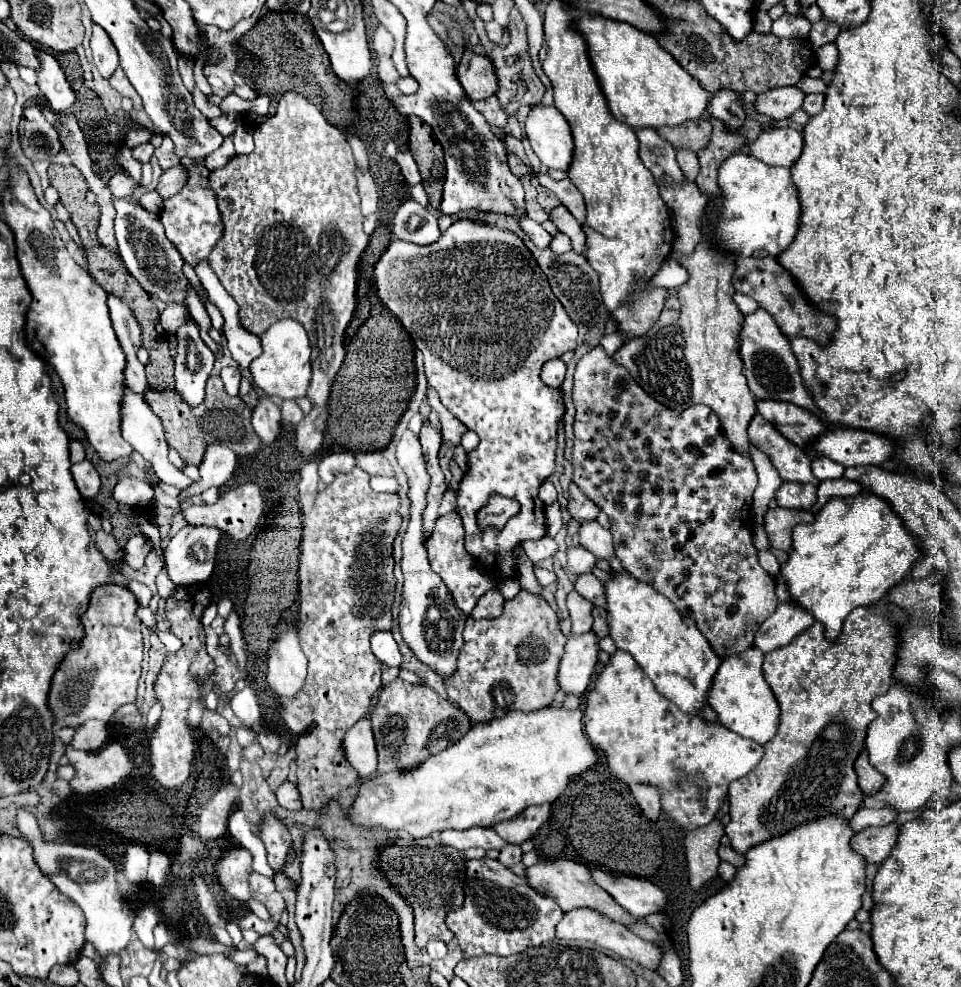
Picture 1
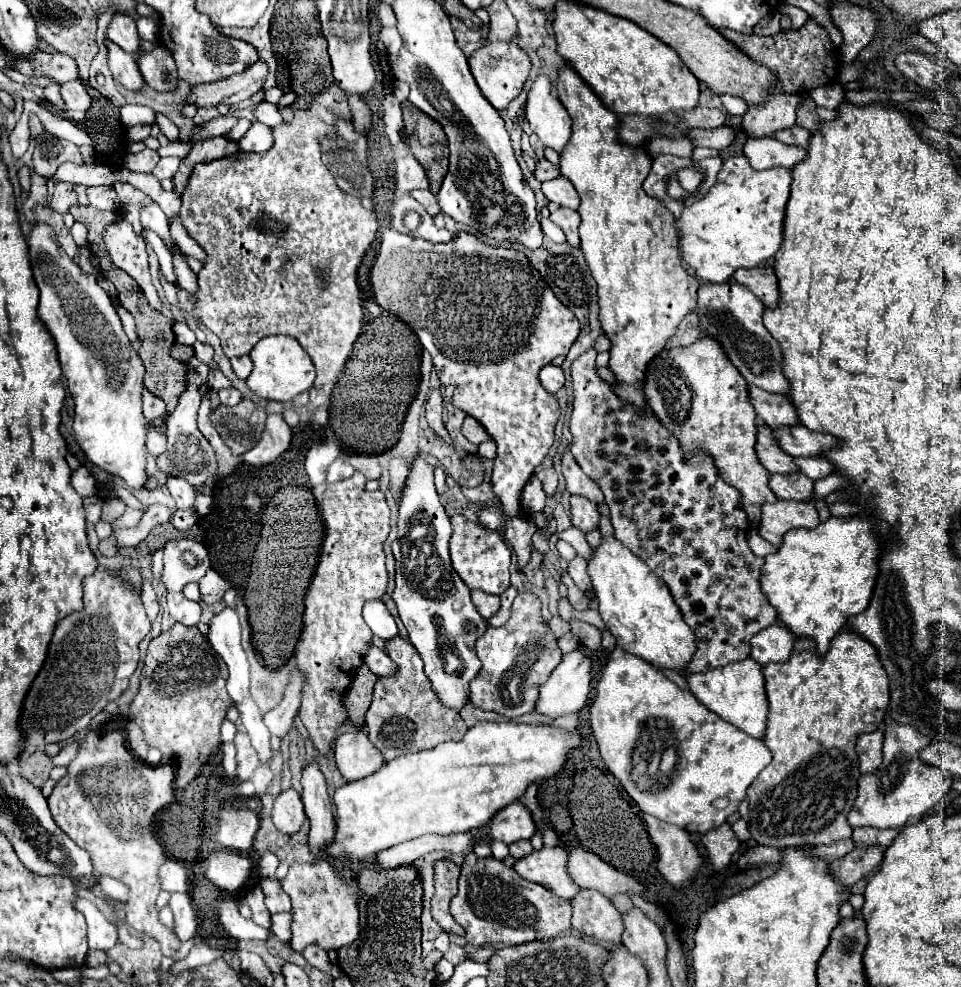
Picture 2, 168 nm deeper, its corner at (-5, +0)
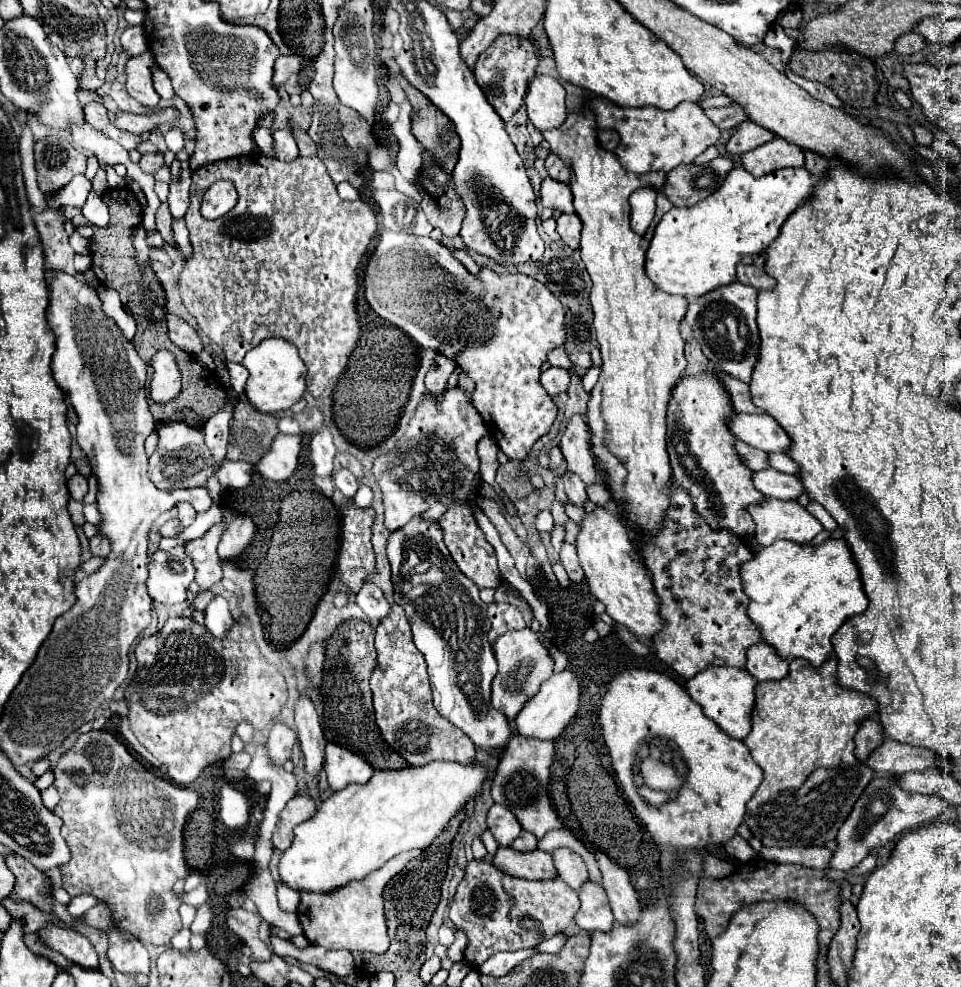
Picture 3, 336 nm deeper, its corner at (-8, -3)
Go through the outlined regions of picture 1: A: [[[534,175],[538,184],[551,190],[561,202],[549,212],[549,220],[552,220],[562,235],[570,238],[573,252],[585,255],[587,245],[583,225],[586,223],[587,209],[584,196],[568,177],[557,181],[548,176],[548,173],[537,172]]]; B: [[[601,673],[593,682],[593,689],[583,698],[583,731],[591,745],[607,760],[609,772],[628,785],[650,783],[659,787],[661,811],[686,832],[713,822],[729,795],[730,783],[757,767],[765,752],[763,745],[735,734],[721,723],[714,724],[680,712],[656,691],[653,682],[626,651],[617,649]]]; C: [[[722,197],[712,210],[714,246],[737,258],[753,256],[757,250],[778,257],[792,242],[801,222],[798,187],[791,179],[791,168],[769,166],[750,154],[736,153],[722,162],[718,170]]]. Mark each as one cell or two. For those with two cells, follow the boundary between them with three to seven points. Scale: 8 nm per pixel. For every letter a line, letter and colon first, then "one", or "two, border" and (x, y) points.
A: two, border (561, 202), (571, 214), (582, 225)
B: one
C: one

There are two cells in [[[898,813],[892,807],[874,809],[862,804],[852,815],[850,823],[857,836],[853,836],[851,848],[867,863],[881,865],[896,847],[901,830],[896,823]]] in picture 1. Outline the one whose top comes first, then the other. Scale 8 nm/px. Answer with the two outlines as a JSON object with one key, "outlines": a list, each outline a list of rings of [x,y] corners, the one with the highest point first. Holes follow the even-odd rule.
{"outlines":[[[[863,804],[858,808],[857,812],[850,819],[851,826],[857,832],[861,832],[864,828],[871,826],[882,826],[896,821],[899,810],[892,807],[885,808],[865,808]]],[[[896,821],[864,828],[857,832],[857,836],[853,836],[851,848],[863,856],[867,863],[881,865],[896,847],[900,830],[901,827]]]]}

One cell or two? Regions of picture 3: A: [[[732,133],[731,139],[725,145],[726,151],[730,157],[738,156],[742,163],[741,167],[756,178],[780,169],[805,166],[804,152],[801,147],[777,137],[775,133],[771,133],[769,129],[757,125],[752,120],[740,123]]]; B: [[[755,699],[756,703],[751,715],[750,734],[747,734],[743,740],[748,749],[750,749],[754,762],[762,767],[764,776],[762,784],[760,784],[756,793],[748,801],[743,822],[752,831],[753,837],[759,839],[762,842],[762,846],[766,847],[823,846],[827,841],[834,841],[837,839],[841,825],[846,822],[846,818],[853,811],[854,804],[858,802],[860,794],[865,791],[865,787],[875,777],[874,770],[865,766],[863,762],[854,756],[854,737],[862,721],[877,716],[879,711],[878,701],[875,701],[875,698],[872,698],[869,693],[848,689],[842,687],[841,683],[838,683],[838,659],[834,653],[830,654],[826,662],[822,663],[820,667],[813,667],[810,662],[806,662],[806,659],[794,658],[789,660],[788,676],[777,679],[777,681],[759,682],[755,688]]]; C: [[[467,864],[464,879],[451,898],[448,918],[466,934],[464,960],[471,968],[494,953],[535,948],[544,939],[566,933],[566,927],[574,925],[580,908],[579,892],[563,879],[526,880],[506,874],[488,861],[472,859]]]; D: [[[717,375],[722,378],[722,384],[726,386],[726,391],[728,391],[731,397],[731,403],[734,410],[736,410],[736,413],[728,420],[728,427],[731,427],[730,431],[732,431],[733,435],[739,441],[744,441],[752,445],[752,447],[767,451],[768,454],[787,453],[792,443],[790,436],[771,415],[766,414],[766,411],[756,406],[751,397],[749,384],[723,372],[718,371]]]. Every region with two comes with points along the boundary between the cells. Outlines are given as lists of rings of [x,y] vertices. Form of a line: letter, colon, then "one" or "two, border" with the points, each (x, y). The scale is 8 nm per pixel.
A: two, border (776, 137), (754, 148), (745, 150), (738, 156)
B: one
C: one
D: two, border (736, 412), (751, 413), (765, 414)

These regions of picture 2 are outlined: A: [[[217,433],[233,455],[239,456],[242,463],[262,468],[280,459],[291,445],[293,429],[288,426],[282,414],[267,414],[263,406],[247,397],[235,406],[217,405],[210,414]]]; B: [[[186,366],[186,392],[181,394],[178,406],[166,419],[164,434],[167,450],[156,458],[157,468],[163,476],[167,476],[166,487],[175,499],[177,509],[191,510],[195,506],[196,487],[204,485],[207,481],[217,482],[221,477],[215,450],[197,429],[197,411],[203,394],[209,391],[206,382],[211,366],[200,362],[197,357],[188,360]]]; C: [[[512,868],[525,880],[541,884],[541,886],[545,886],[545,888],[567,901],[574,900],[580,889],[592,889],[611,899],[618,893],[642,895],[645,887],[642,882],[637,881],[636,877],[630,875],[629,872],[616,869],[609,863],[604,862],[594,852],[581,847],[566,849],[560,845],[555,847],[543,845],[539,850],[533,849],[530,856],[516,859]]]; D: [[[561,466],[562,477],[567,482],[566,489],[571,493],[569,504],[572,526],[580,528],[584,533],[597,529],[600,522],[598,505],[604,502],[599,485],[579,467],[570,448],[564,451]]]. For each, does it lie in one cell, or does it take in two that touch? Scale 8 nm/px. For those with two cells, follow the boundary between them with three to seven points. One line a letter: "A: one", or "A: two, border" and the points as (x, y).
A: two, border (267, 414), (258, 440), (251, 449), (248, 449), (240, 457)
B: two, border (167, 477), (180, 477), (195, 487)
C: two, border (568, 849), (567, 872), (570, 879), (579, 889)
D: two, border (571, 493), (583, 495), (597, 505)

